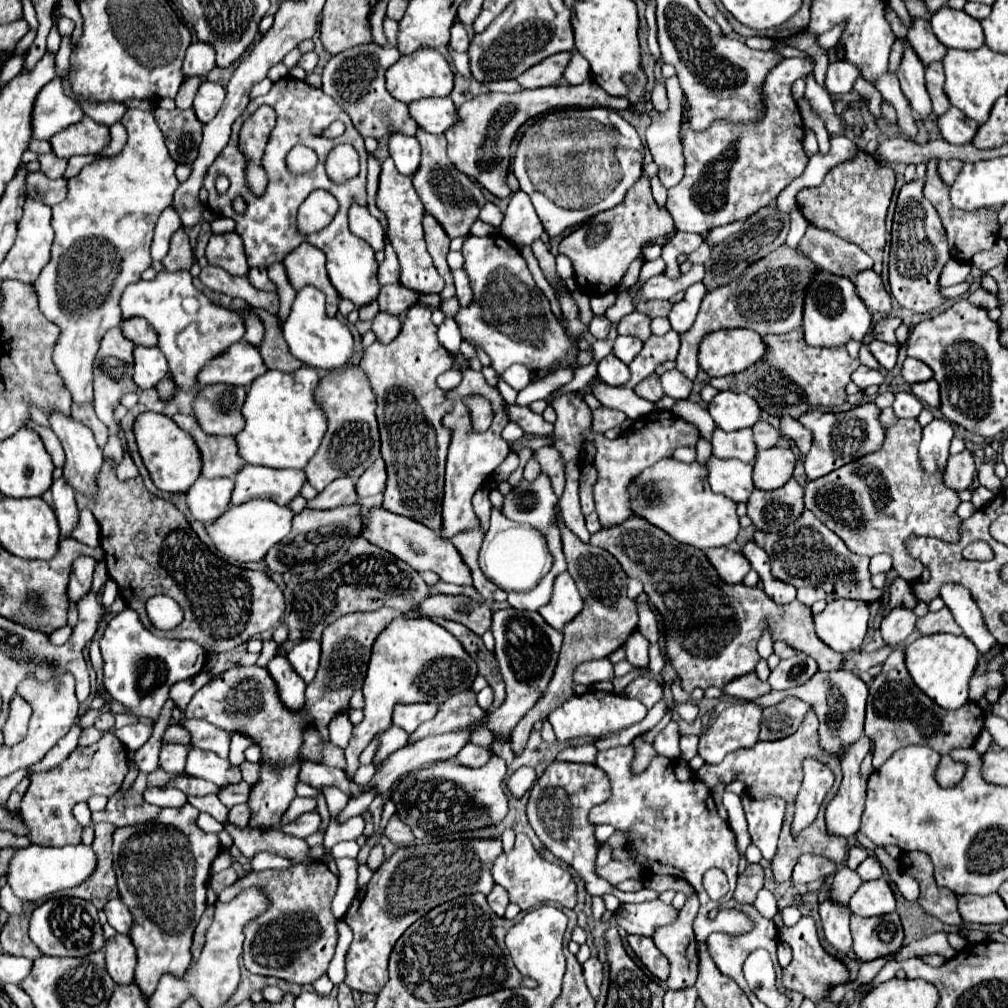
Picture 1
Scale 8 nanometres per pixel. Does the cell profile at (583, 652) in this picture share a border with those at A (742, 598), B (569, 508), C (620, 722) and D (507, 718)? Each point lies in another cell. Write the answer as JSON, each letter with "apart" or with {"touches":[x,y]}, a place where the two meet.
{"A":{"touches":[612,555]},"B":{"touches":[570,530]},"C":{"touches":[560,706]},"D":{"touches":[545,689]}}

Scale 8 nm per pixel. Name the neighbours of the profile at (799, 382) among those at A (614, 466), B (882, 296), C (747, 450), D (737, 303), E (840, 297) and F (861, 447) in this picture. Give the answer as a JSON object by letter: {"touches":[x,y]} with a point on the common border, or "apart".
{"A":"apart","B":"apart","C":"apart","D":{"touches":[782,332]},"E":{"touches":[818,345]},"F":{"touches":[807,427]}}

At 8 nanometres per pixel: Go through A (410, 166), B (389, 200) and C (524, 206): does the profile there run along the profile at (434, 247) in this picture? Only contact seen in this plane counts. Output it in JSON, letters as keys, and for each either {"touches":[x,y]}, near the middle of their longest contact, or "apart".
{"A":"apart","B":{"touches":[431,255]},"C":"apart"}

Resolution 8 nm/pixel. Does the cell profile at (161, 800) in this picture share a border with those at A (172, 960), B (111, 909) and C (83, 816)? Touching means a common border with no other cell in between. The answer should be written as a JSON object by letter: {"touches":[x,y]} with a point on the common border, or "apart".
{"A":{"touches":[175,808]},"B":"apart","C":"apart"}

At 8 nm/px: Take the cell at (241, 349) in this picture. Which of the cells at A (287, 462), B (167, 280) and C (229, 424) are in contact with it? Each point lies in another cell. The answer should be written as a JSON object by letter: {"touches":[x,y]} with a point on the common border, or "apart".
{"A":{"touches":[257,377]},"B":{"touches":[213,359]},"C":{"touches":[225,384]}}

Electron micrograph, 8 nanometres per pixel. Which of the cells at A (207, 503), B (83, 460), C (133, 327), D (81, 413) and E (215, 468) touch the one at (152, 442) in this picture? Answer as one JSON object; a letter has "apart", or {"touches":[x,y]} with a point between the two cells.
{"A":{"touches":[193,483]},"B":"apart","C":"apart","D":"apart","E":{"touches":[193,440]}}

